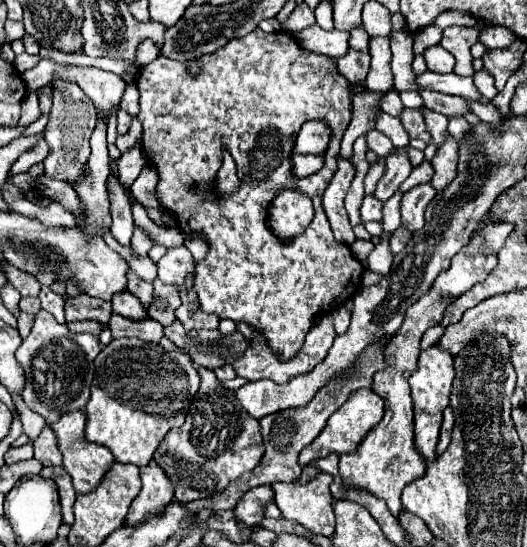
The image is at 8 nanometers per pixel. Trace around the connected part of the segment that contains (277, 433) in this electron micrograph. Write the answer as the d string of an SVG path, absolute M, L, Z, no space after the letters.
M369 346L361 358L359 358L359 364L357 364L357 370L351 370L347 376L341 376L339 380L333 380L331 384L325 386L325 390L321 394L317 394L305 408L297 408L297 410L289 410L289 412L277 412L277 414L271 414L271 416L265 416L259 420L261 424L261 434L263 434L263 440L265 440L265 454L259 462L259 466L249 472L249 474L243 474L239 476L237 480L229 482L229 488L225 488L225 492L213 496L213 498L205 498L205 500L195 500L195 502L189 502L189 504L183 504L187 512L193 512L197 514L199 510L203 508L211 508L213 512L217 510L229 510L237 504L237 500L251 488L255 486L261 486L261 484L271 484L271 482L295 482L299 480L301 476L301 466L297 462L297 456L299 452L309 446L317 436L319 432L323 430L327 418L349 398L349 394L353 390L359 390L359 388L369 388L371 384L371 378L373 374L379 370L379 368L385 368L385 358L383 358L383 346Z

